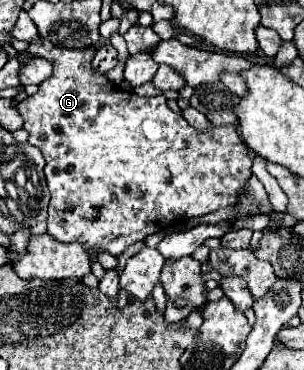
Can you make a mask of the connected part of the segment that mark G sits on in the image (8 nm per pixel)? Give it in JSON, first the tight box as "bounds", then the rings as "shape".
{"bounds":[18,40,252,256],"shape":[[[34,40],[28,48],[28,54],[46,54],[48,60],[54,62],[54,72],[52,76],[40,84],[40,90],[36,92],[36,96],[28,96],[26,100],[22,100],[18,104],[18,112],[24,118],[24,130],[28,130],[28,142],[36,148],[40,148],[46,166],[44,166],[44,174],[46,174],[46,182],[50,188],[50,206],[48,206],[48,234],[58,240],[58,242],[78,242],[82,246],[86,246],[90,252],[98,252],[98,250],[106,250],[112,256],[120,256],[128,246],[144,240],[146,236],[154,234],[154,232],[168,232],[170,228],[176,228],[180,224],[184,224],[190,218],[196,216],[204,216],[210,214],[218,208],[224,206],[232,206],[238,202],[238,198],[242,196],[242,188],[246,188],[246,182],[250,180],[252,172],[252,160],[246,156],[248,146],[242,142],[242,138],[238,136],[234,126],[224,126],[224,128],[212,128],[210,132],[198,132],[194,128],[190,128],[190,124],[186,124],[186,120],[182,120],[180,114],[172,112],[168,108],[168,98],[166,96],[152,96],[152,98],[142,98],[138,94],[126,92],[120,86],[112,84],[106,76],[98,74],[92,70],[90,62],[94,58],[94,48],[86,48],[86,50],[66,50],[66,48],[58,48],[54,46],[50,40]]]}

